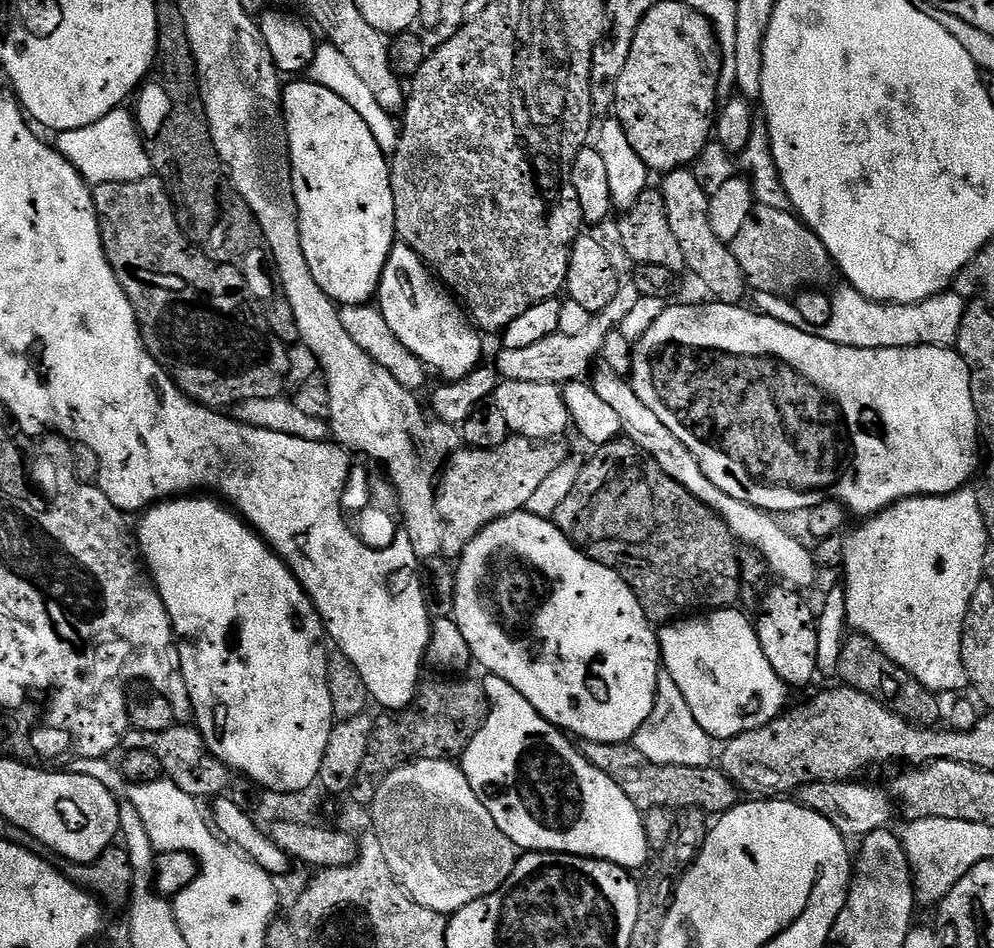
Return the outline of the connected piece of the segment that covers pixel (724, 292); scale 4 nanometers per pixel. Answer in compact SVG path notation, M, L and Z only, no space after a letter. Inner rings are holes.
M677 170L667 173L664 180L658 185L658 191L664 201L666 218L670 222L670 230L674 230L674 238L682 248L684 267L693 272L721 304L740 304L746 293L746 281L738 262L732 254L732 249L727 243L710 230L708 217L709 193L698 186L698 178L690 170Z

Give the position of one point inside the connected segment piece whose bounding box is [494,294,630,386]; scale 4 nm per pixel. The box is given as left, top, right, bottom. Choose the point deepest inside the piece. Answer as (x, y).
(562, 358)

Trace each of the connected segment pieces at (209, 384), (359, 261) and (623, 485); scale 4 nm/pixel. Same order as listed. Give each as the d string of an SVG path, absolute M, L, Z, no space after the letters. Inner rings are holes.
M153 174L135 180L134 182L106 182L95 185L92 193L92 201L96 207L96 216L100 220L100 237L104 243L104 257L110 262L126 298L130 298L130 306L134 306L136 321L140 327L140 337L144 340L144 346L148 353L164 367L165 372L172 377L176 386L184 391L192 400L213 410L227 409L227 404L239 406L245 400L257 400L266 398L270 402L281 395L280 392L286 388L288 379L288 350L289 345L284 344L273 333L268 325L265 313L256 309L252 296L248 293L248 284L244 281L245 273L232 265L226 265L221 261L212 260L199 252L189 243L189 239L180 228L180 223L175 214L172 198L168 195L168 188L159 176Z
M296 78L292 85L285 87L282 92L282 131L286 137L288 150L288 163L290 165L290 179L292 181L292 194L296 197L296 210L300 213L300 237L302 238L302 254L306 254L306 266L310 266L310 274L314 274L314 282L322 286L324 293L336 301L337 305L368 304L377 295L380 287L380 275L384 264L388 261L388 252L397 239L396 223L394 222L394 194L392 193L392 174L390 160L380 149L376 141L373 125L362 122L358 110L350 106L334 90L326 90L326 86L315 84L307 78Z
M631 439L611 440L609 444L599 445L593 452L596 453L592 461L581 467L570 494L562 498L562 504L556 511L554 523L561 536L594 562L617 572L638 598L646 618L653 626L667 625L691 613L688 612L691 608L715 610L739 605L742 560L736 557L737 545L723 519L695 500L665 472L649 466Z

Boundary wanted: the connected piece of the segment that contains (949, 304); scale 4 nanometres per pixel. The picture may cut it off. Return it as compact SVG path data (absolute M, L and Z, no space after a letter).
M843 286L831 297L828 324L818 330L826 342L851 348L915 348L917 344L951 347L957 343L967 301L954 290L926 298L920 304L879 304L867 300L851 286Z

